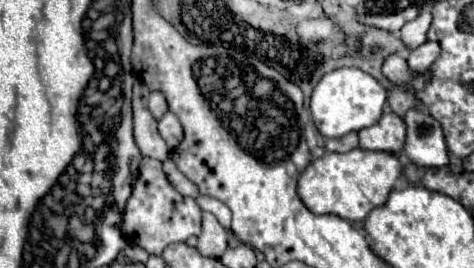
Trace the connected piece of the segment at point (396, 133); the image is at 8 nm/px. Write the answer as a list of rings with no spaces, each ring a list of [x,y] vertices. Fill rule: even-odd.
[[[385,111],[381,121],[359,133],[361,149],[369,151],[389,151],[399,155],[405,143],[405,121],[393,111]]]

